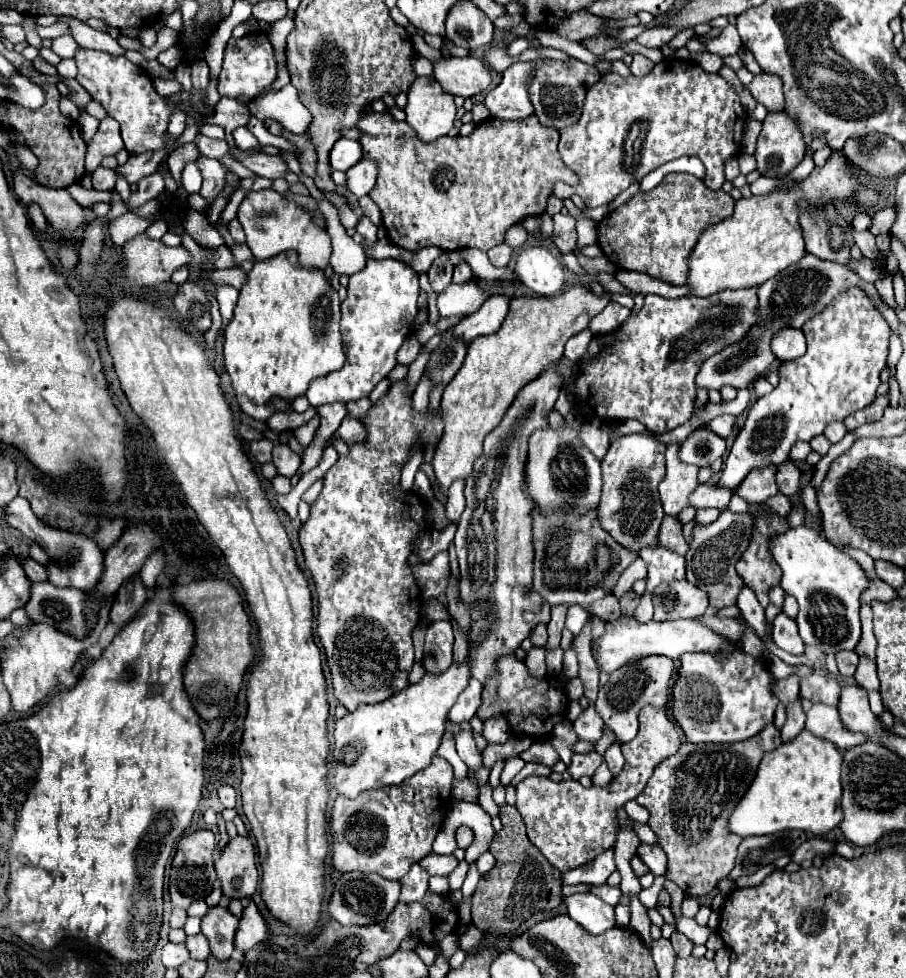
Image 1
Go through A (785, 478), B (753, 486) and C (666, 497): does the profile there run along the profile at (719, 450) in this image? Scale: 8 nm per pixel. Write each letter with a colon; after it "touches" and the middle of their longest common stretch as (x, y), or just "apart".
A: apart
B: apart
C: touches (684, 461)

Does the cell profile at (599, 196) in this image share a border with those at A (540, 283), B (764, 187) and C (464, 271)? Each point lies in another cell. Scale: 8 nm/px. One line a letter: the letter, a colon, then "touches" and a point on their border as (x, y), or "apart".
A: apart
B: apart
C: apart

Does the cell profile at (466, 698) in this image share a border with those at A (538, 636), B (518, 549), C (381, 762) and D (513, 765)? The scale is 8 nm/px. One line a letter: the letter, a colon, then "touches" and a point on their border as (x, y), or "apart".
A: apart
B: touches (477, 679)
C: touches (457, 698)
D: apart

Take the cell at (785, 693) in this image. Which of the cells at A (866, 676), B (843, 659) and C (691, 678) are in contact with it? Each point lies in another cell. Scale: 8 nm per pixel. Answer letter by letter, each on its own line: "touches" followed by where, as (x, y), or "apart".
A: apart
B: apart
C: touches (773, 692)

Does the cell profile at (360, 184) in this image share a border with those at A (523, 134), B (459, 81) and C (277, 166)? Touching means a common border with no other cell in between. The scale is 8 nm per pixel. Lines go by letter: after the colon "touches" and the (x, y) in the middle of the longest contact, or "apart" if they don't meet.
A: touches (377, 171)
B: apart
C: apart

